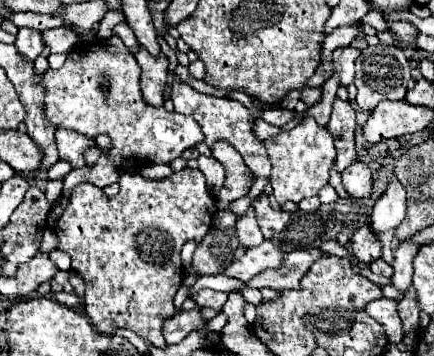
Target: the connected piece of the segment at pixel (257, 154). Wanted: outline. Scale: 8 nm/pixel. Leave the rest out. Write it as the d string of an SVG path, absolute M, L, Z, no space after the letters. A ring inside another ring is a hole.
M175 80L173 82L173 92L171 92L171 100L175 104L175 110L181 114L187 114L191 118L195 118L205 134L205 144L211 148L215 142L225 140L227 144L231 144L245 160L247 168L257 176L257 178L267 178L271 172L271 162L267 156L267 148L263 144L263 140L259 140L255 136L255 118L249 114L249 110L237 102L237 100L229 100L229 98L215 98L215 96L207 96L207 94L199 94L197 90L193 90L191 86L187 86L185 82Z

